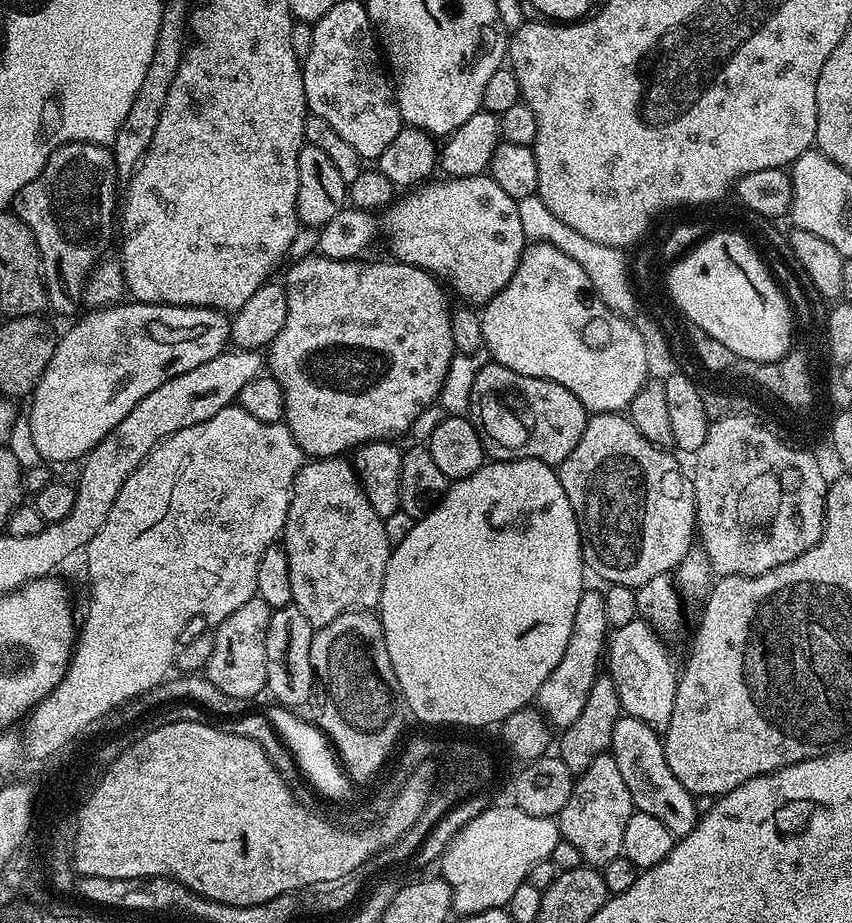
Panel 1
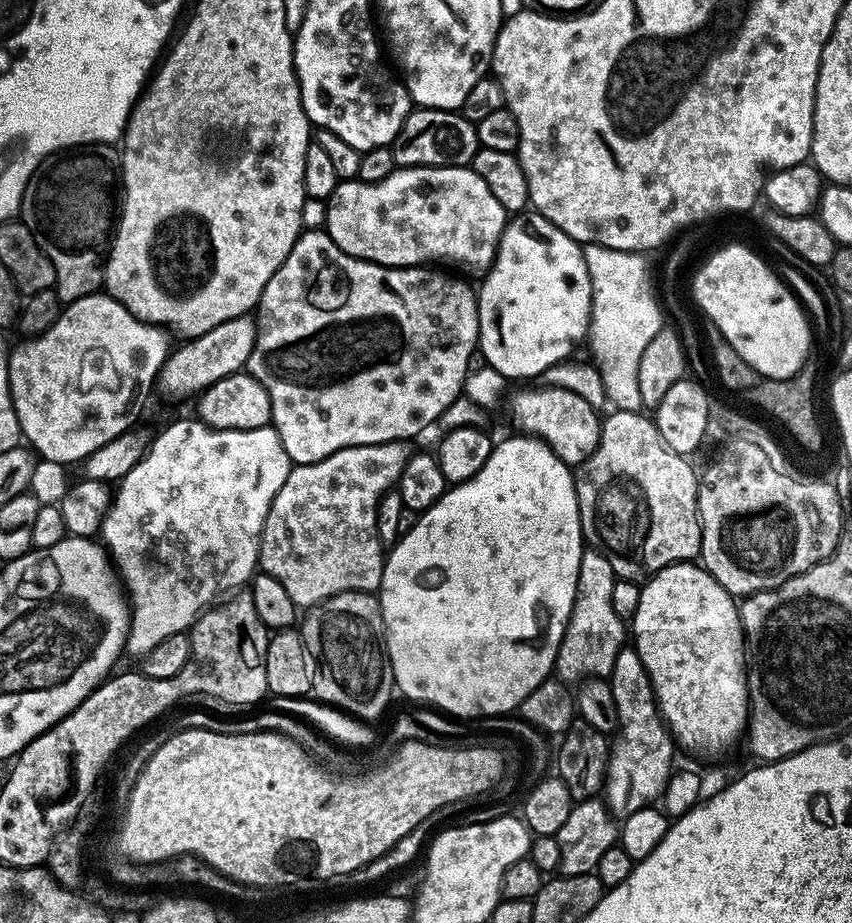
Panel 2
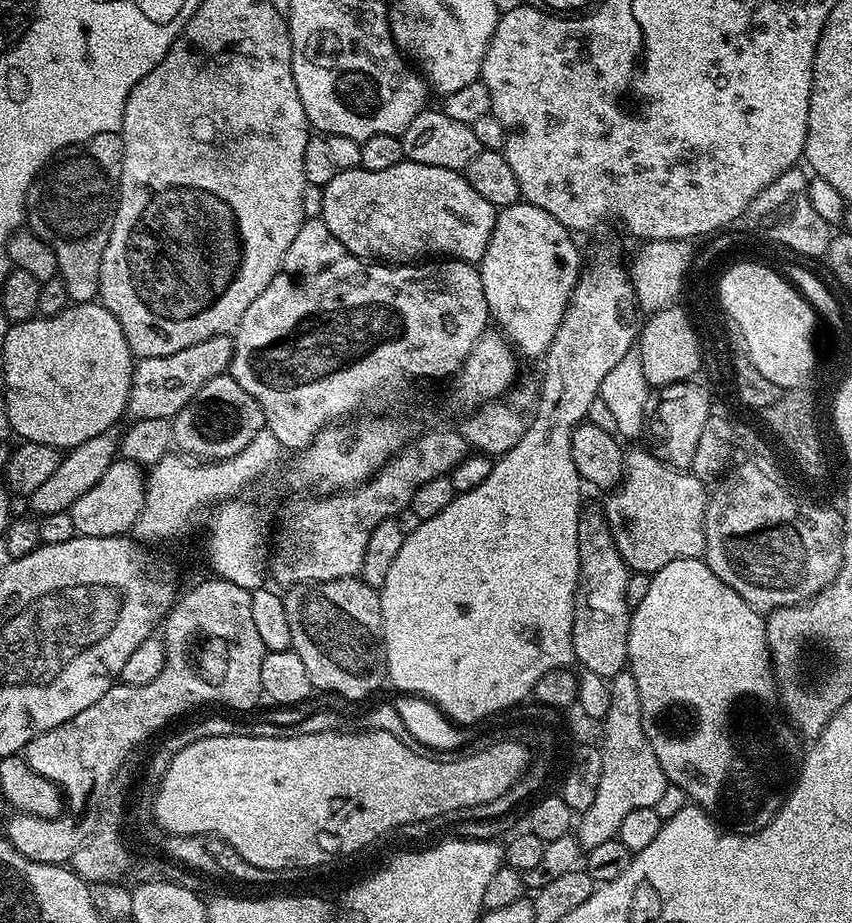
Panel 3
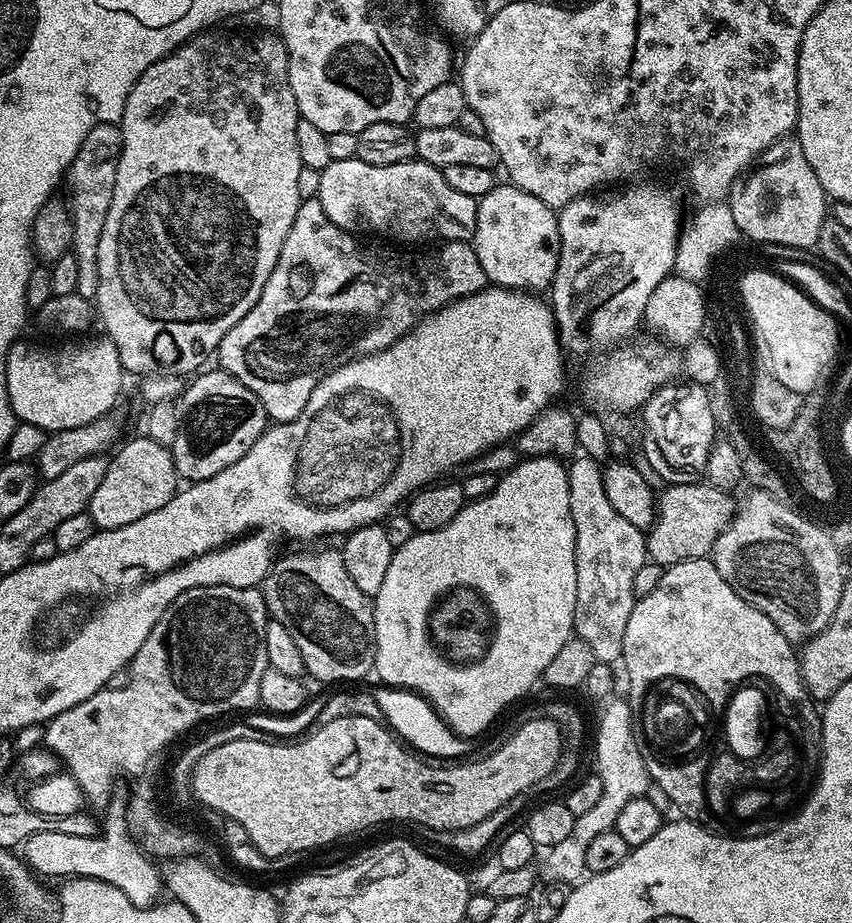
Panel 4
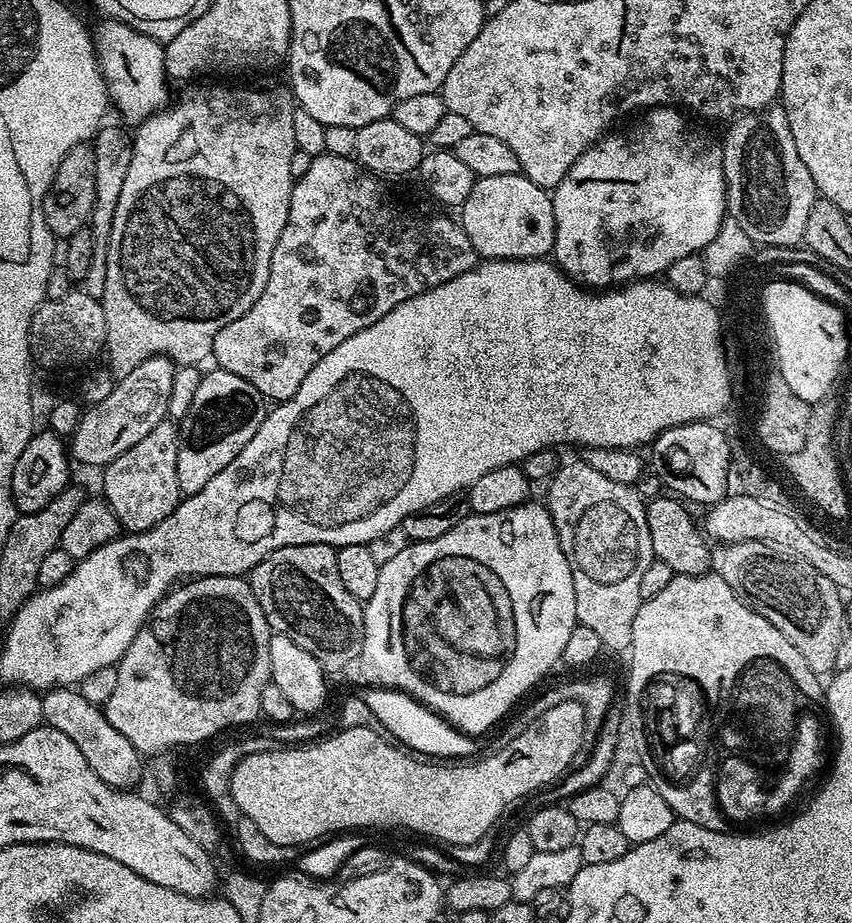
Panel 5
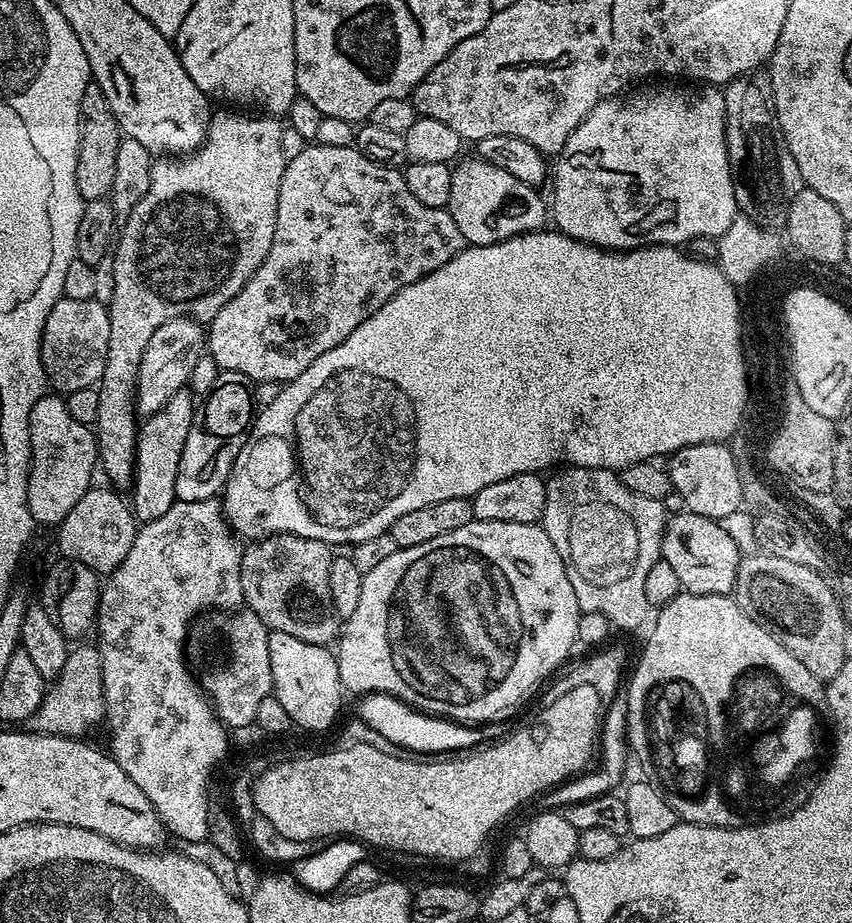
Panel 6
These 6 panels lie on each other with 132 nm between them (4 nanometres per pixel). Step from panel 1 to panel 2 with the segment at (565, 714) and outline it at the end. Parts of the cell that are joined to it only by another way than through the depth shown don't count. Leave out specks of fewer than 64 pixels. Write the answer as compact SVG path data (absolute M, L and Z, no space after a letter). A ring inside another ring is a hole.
M586 550L582 554L582 562L578 570L578 586L576 587L576 597L572 607L572 617L566 626L566 634L560 643L560 652L556 655L555 671L559 679L564 682L572 680L587 681L589 678L608 678L614 670L614 658L618 658L620 649L626 644L626 622L614 614L612 595L617 576L610 566L610 562L604 557L604 553L599 550Z

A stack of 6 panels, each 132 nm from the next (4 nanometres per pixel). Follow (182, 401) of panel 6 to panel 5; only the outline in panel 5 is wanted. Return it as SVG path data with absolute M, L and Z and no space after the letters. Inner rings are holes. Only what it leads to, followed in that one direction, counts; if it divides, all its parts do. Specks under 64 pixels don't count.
M171 419L160 421L146 438L130 447L114 462L110 462L103 469L104 503L114 510L116 520L125 533L145 532L162 518L175 512L180 505L182 493L178 486L178 442L180 429Z

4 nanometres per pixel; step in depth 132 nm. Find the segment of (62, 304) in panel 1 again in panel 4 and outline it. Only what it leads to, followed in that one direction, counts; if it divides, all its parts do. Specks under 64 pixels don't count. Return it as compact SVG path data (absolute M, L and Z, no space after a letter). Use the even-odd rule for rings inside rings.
M117 125L94 126L94 130L86 134L66 173L66 200L70 205L74 226L70 252L78 262L78 286L75 291L77 296L92 298L98 290L98 238L102 238L102 226L106 226L106 214L110 214L110 202L114 198L114 178L118 178L118 158L121 150L122 134Z

